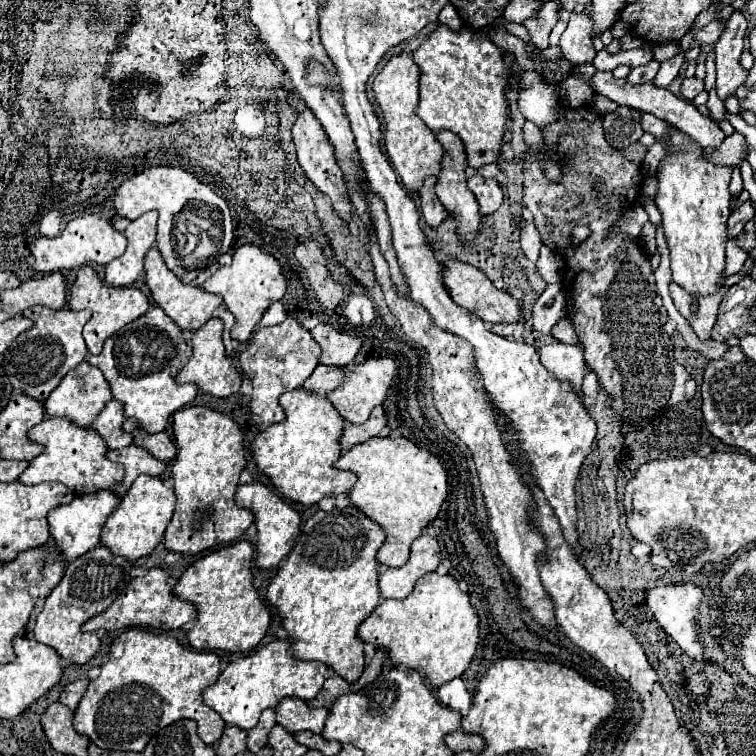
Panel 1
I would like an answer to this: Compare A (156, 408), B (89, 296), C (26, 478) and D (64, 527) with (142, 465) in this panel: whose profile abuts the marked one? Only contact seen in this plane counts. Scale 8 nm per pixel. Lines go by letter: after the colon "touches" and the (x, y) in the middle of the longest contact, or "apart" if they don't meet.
A: apart
B: apart
C: touches (120, 464)
D: touches (114, 494)

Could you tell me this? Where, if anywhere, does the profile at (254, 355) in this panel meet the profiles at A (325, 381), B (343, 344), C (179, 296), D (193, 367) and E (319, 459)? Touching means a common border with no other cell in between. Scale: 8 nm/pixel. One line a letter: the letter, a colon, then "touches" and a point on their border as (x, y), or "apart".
A: touches (310, 375)
B: touches (317, 343)
C: apart
D: touches (238, 368)
E: touches (281, 406)

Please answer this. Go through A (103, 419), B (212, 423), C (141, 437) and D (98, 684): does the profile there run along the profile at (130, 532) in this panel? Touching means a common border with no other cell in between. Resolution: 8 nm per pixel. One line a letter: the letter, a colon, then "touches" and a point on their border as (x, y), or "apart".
A: apart
B: touches (172, 513)
C: apart
D: apart

